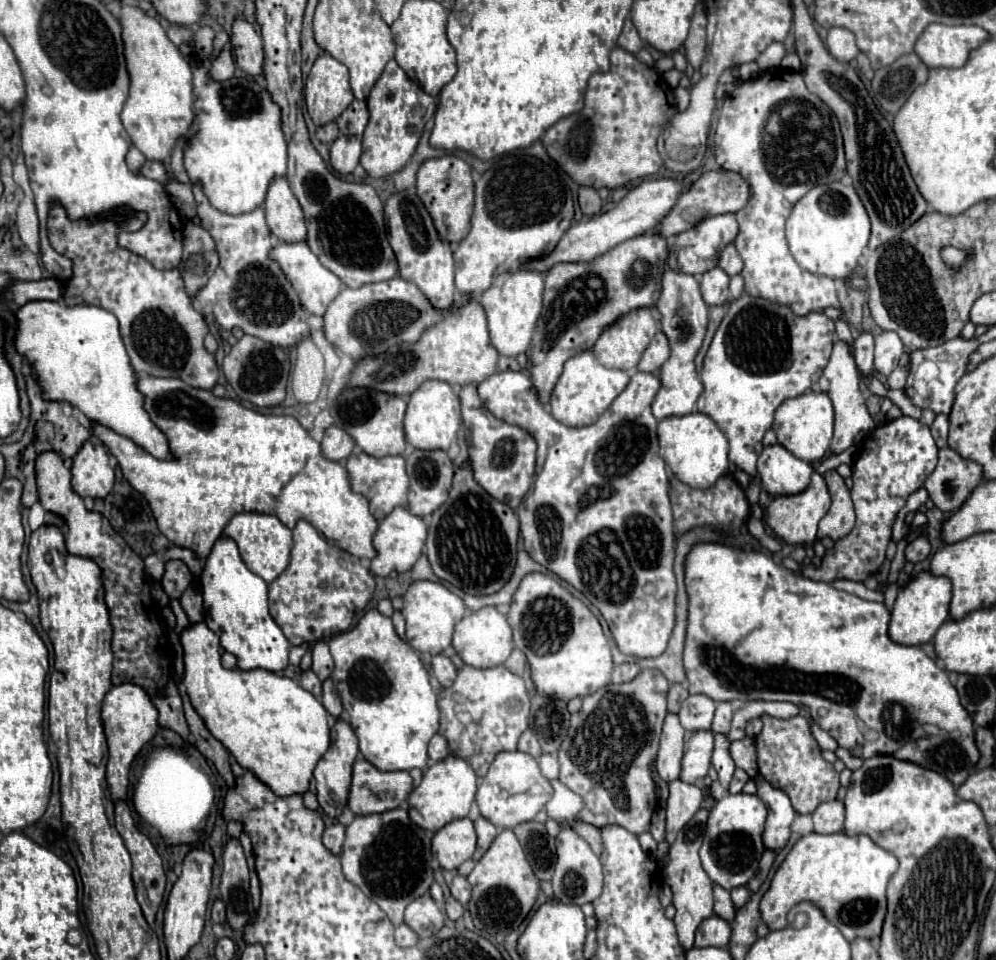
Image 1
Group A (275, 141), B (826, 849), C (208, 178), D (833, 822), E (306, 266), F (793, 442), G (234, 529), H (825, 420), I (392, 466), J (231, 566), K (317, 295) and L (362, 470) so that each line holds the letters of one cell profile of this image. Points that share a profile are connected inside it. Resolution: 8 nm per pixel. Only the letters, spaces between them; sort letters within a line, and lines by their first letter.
A C
B
D
E K
F H
G
I L
J

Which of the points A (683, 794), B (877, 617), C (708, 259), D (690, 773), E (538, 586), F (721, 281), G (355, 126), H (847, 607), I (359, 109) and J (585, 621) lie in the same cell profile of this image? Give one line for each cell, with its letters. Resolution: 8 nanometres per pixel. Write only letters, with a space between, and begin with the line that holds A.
A
B H
C
D
E J
F
G I

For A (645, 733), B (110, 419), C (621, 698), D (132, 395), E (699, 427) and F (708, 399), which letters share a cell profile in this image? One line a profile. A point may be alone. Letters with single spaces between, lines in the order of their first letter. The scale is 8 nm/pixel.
A C
B D
E
F

